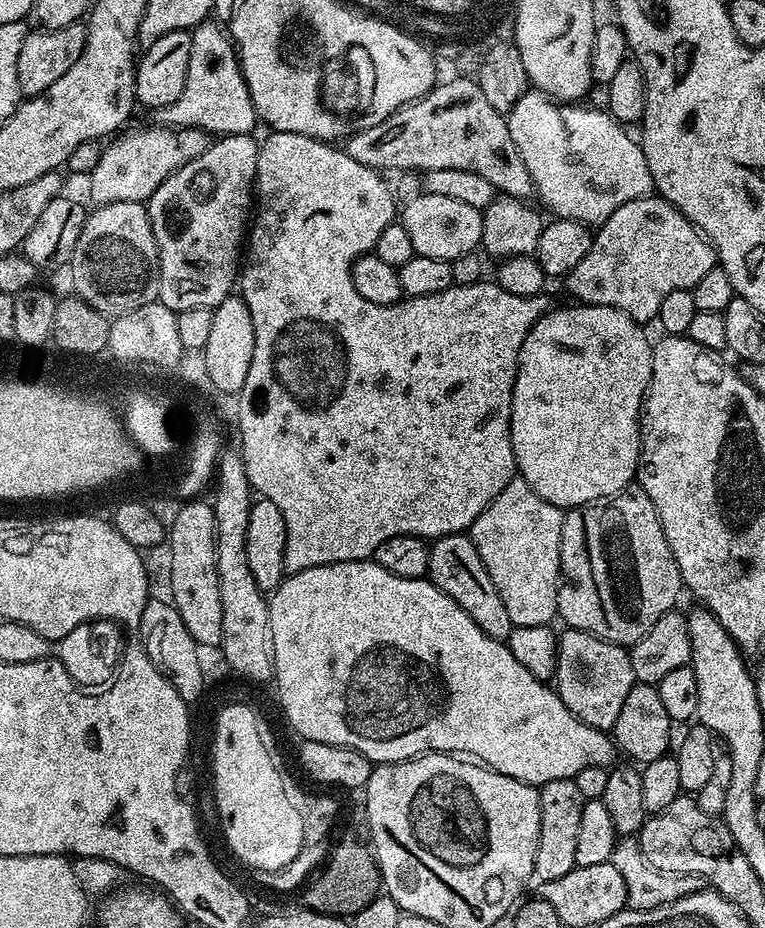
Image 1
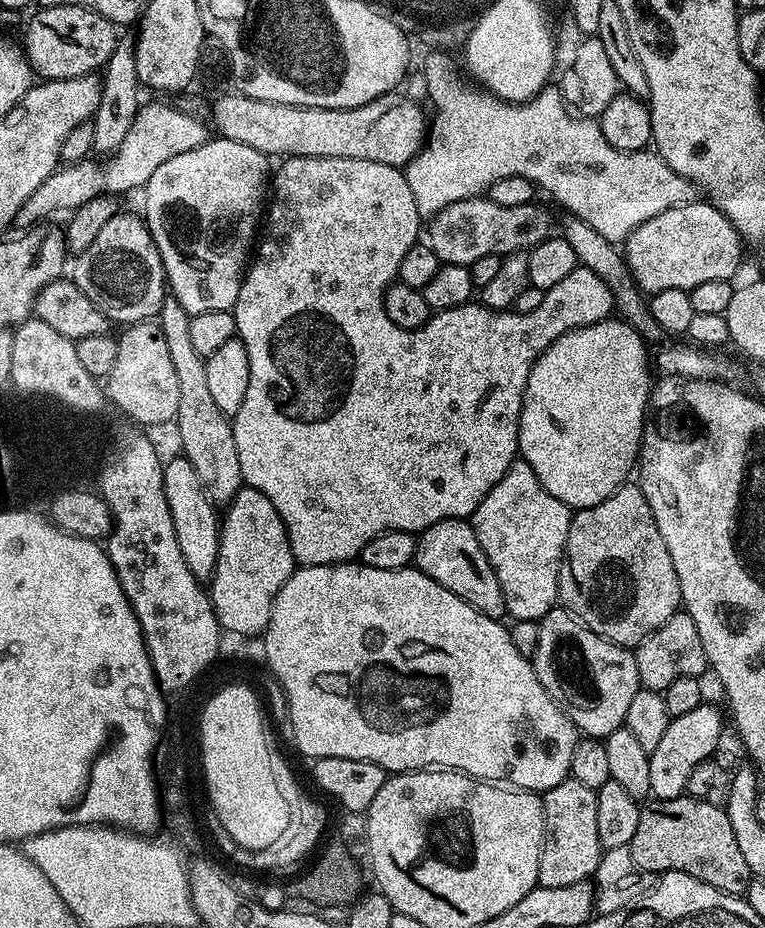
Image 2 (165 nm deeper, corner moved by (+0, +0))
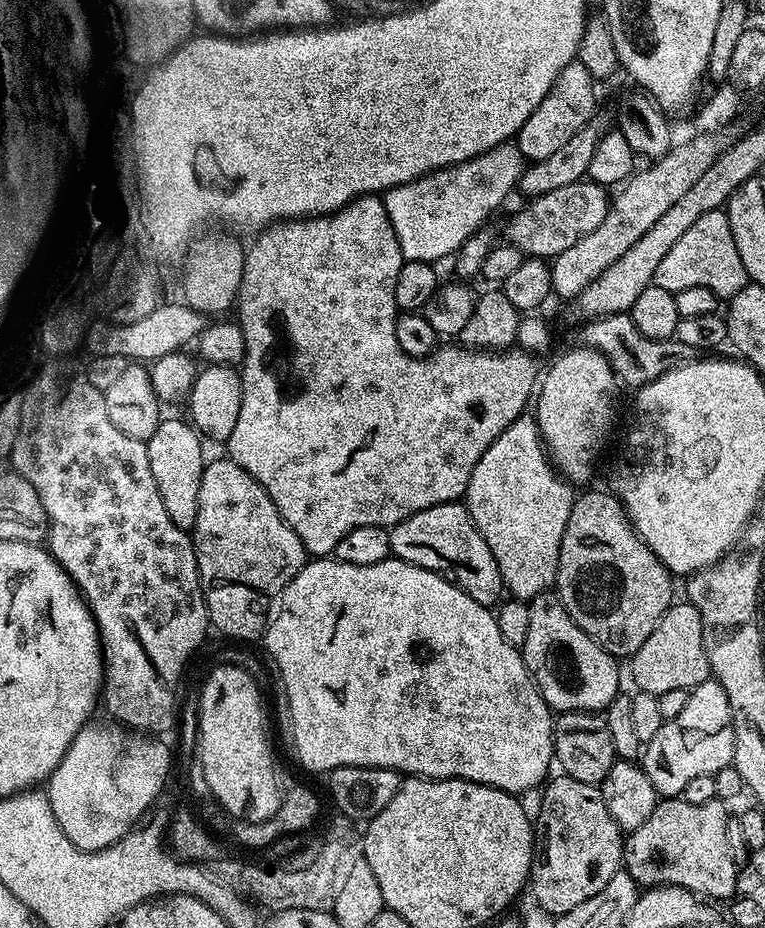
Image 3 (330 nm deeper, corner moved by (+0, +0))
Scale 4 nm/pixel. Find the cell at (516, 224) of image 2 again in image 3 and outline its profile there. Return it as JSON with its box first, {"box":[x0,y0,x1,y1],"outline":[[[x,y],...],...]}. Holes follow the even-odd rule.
{"box":[507,178,610,258],"outline":[[[585,178],[570,186],[561,186],[559,190],[550,190],[550,194],[535,197],[527,204],[529,205],[509,222],[507,243],[522,250],[528,258],[554,258],[562,254],[562,250],[570,250],[570,246],[574,246],[574,242],[581,238],[586,238],[586,234],[594,234],[594,230],[602,226],[602,218],[606,218],[610,205],[610,192],[605,185],[594,184],[591,179]]]}

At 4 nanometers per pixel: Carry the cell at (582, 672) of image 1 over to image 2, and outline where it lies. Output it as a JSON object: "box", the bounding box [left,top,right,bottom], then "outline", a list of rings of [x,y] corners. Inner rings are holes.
{"box":[530,608,641,738],"outline":[[[551,608],[538,624],[539,636],[536,651],[530,656],[532,669],[538,674],[542,686],[547,692],[555,694],[554,699],[565,714],[576,723],[577,729],[588,738],[607,738],[611,732],[625,727],[626,710],[630,710],[630,701],[634,694],[641,692],[638,666],[635,655],[620,644],[611,644],[589,628],[585,628],[567,608]]]}

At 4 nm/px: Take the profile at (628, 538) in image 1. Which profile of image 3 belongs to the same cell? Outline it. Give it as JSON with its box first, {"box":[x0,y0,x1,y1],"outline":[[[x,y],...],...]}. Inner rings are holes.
{"box":[554,491,674,658],"outline":[[[611,491],[584,492],[581,496],[579,493],[573,499],[566,534],[562,534],[554,588],[570,618],[574,618],[576,625],[588,637],[597,640],[612,656],[631,658],[638,646],[650,638],[650,630],[658,626],[658,618],[662,618],[662,614],[674,602],[672,583],[672,573],[632,529],[626,510]]]}

